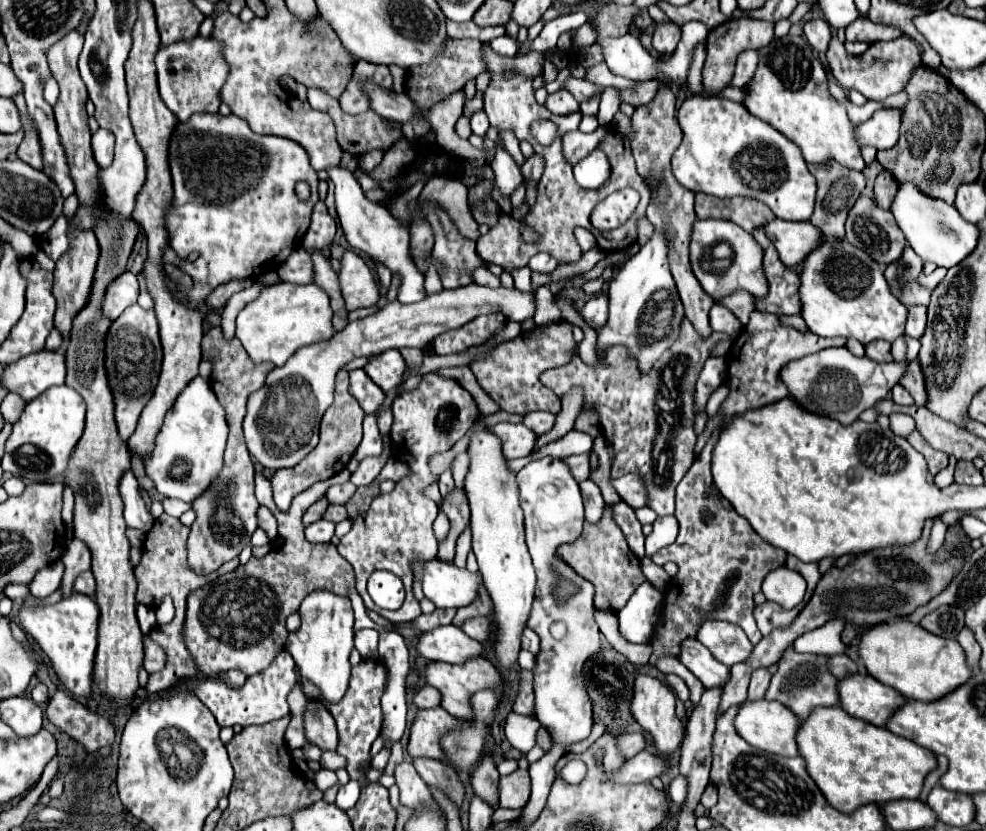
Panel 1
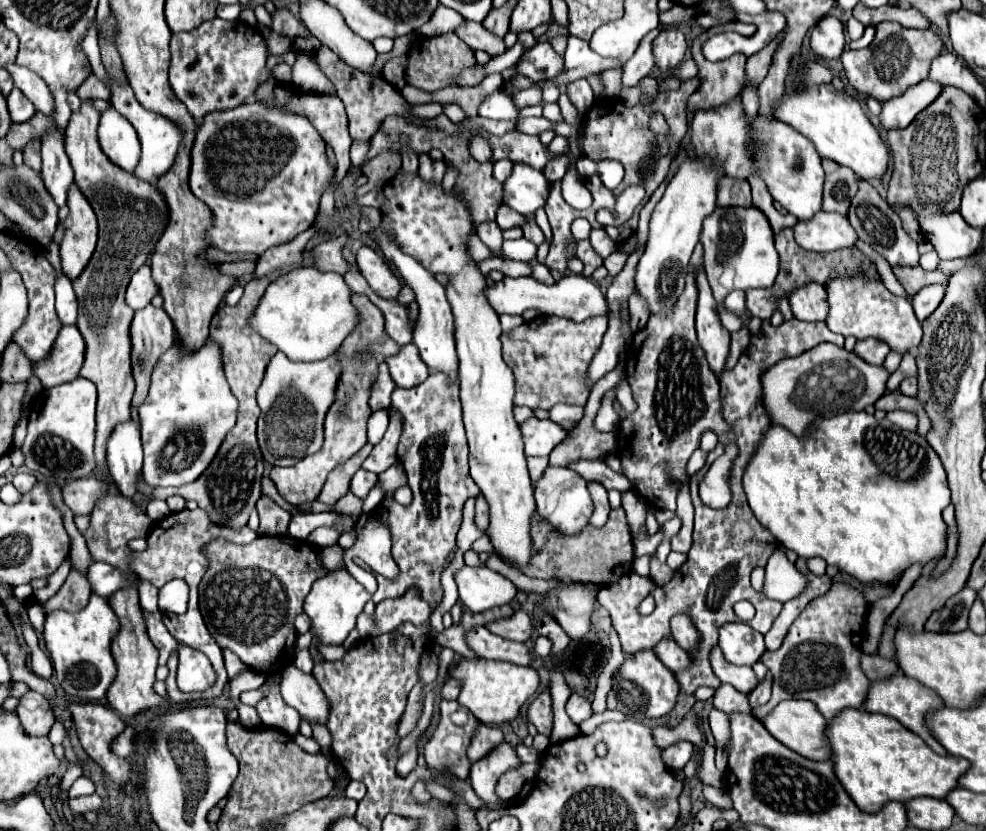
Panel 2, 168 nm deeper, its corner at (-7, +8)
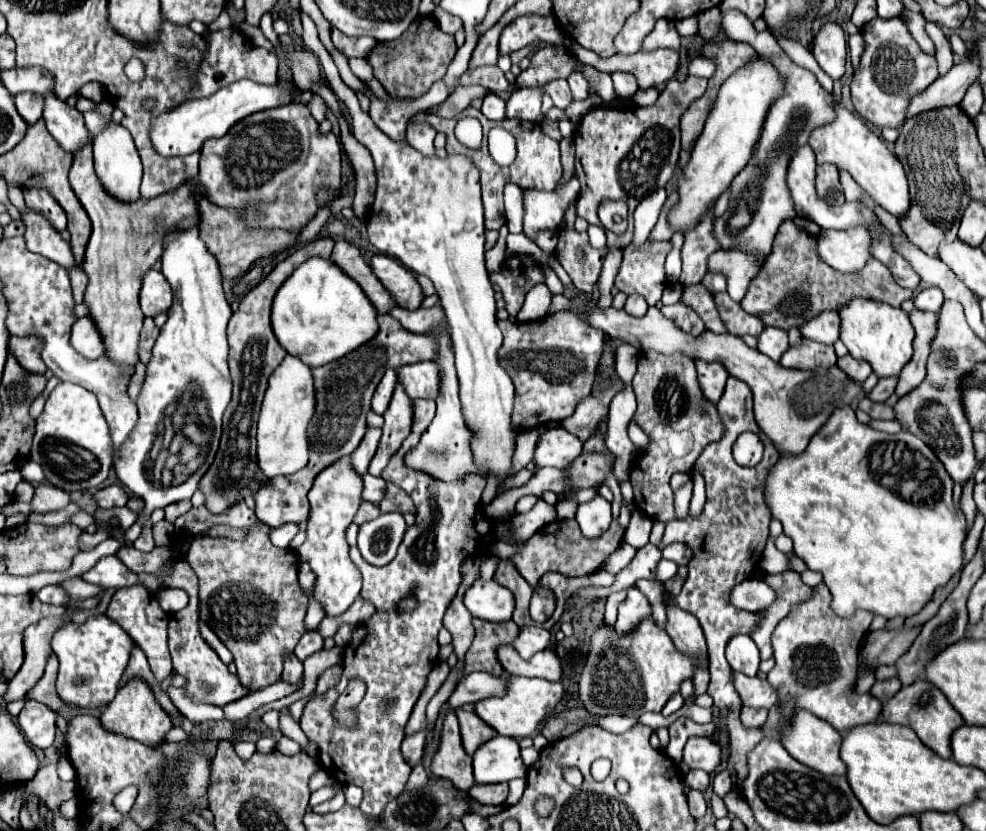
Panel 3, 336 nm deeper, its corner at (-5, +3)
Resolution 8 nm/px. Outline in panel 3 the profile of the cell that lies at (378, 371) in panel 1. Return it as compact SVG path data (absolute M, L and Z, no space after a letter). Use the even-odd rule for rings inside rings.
M418 362L402 366L398 370L398 376L410 398L436 400L440 390L440 370L436 362Z

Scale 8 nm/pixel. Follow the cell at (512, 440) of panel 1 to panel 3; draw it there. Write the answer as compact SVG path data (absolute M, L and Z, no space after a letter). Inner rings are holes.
M550 428L538 442L534 452L536 466L564 468L578 454L582 454L582 442L564 428Z

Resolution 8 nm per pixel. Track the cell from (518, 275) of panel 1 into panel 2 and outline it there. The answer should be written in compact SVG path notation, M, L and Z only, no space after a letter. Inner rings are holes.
M484 221L476 227L476 233L478 237L482 239L482 243L496 255L496 257L502 257L502 242L504 241L502 229L494 223L494 221Z

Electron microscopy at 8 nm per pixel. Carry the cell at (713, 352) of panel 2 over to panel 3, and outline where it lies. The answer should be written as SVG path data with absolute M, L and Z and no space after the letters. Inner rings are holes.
M698 362L696 372L698 372L698 384L700 384L704 398L710 400L712 404L718 404L718 400L722 398L726 380L728 380L726 368L722 368L722 364L702 364L702 362Z

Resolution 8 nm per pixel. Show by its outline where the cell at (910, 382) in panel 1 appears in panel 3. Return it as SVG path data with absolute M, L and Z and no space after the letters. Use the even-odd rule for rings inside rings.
M878 380L876 388L868 394L868 398L872 402L886 402L894 394L894 388L896 388L896 380Z

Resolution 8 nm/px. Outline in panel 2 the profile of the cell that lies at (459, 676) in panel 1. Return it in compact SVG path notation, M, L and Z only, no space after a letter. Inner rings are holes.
M458 659L448 667L448 675L462 683L458 703L470 709L484 725L500 725L504 721L512 721L520 713L520 707L526 703L526 699L538 689L538 673L534 669L508 661Z

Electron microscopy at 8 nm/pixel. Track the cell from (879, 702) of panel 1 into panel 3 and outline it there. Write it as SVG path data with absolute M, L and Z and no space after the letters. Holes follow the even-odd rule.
M918 680L910 686L904 686L886 706L884 706L884 718L890 724L902 724L902 726L910 726L918 738L932 748L938 756L942 758L952 758L952 748L950 748L950 738L952 732L960 726L964 726L964 718L954 710L954 706L946 700L946 696L928 680Z

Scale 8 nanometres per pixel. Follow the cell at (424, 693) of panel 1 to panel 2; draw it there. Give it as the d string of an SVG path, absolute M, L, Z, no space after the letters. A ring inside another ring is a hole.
M446 679L444 681L444 685L440 687L440 695L442 695L442 699L456 699L458 697L458 693L460 693L460 683L456 683L456 679Z

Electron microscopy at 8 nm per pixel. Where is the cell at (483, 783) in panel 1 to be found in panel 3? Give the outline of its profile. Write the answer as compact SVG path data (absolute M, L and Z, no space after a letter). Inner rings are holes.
M464 704L458 710L454 710L460 722L460 732L462 732L462 742L468 754L474 754L474 750L484 744L486 740L490 740L496 732L494 728L490 728L482 718L478 718L474 704Z

